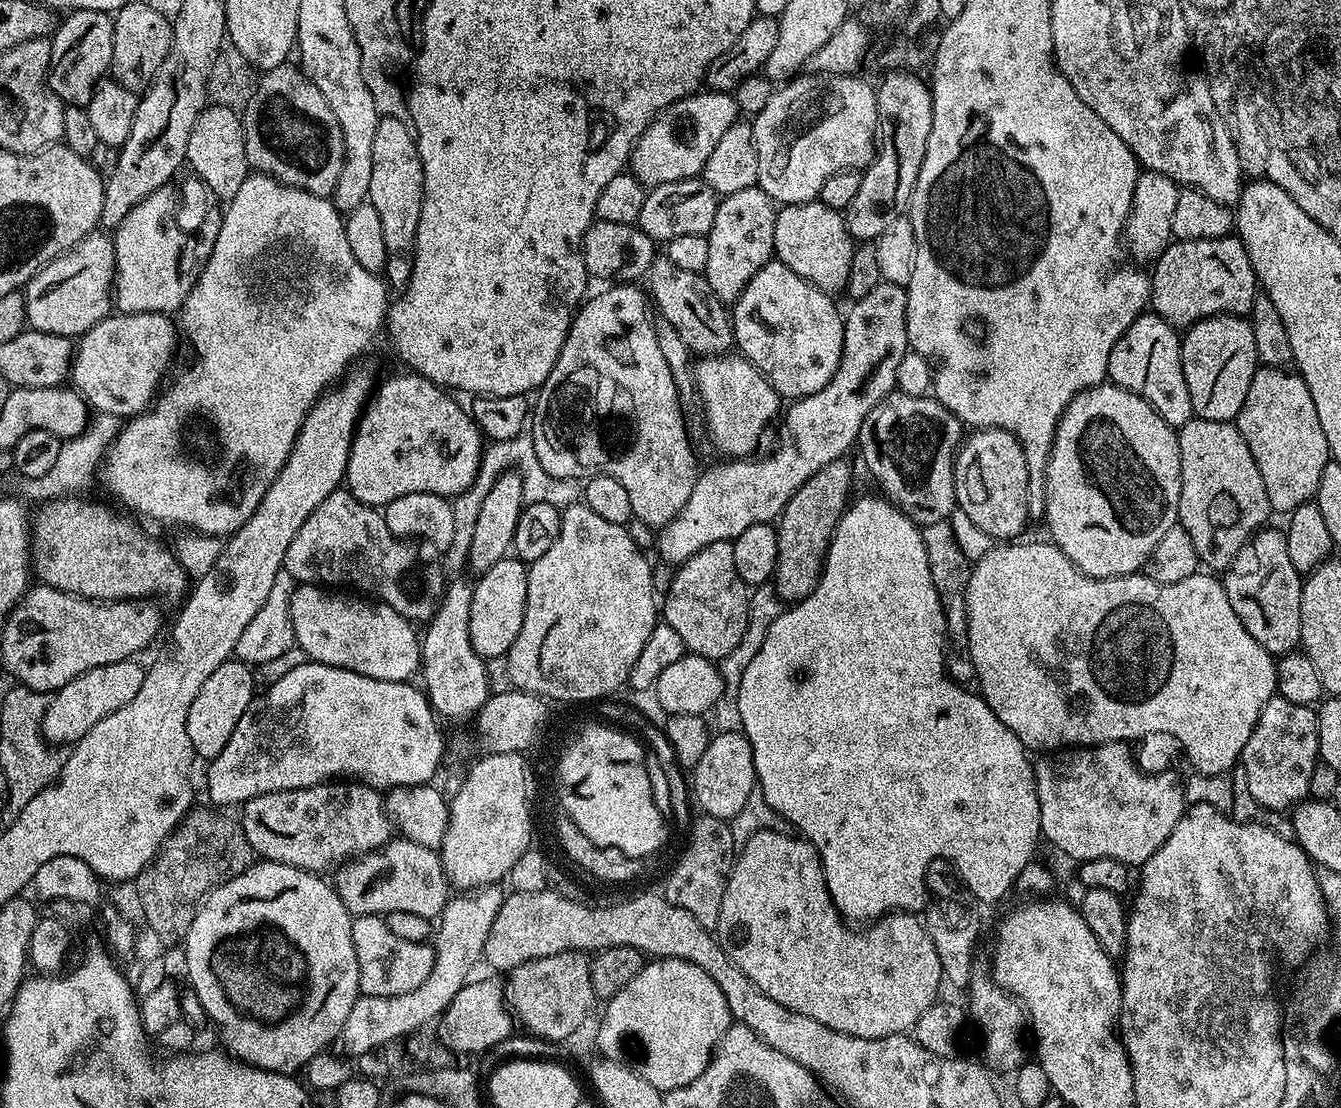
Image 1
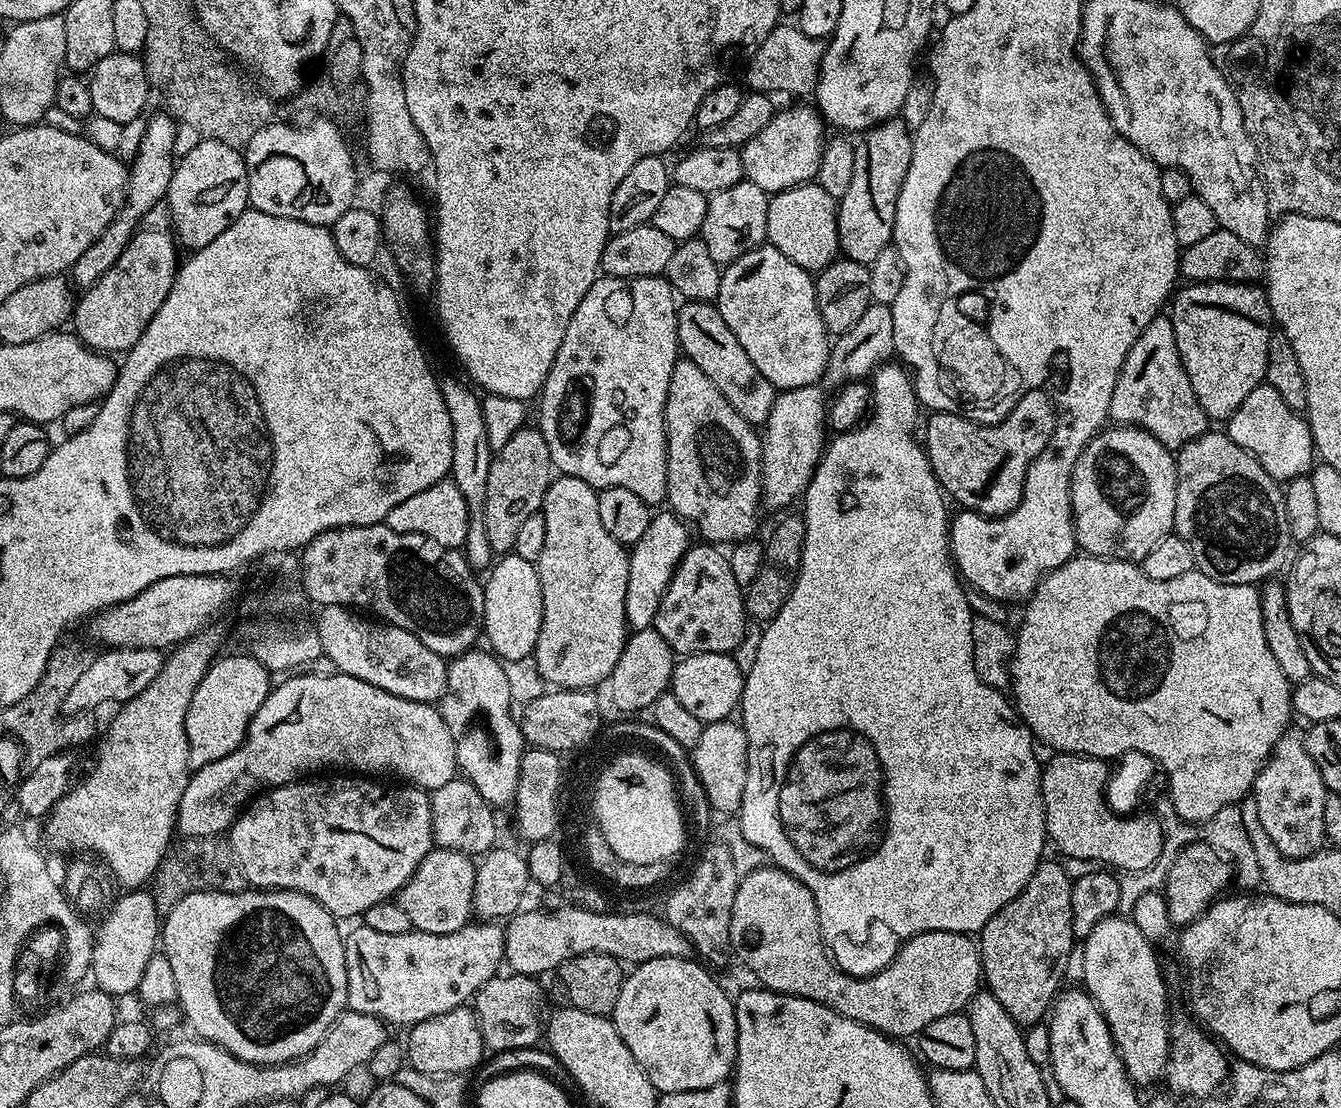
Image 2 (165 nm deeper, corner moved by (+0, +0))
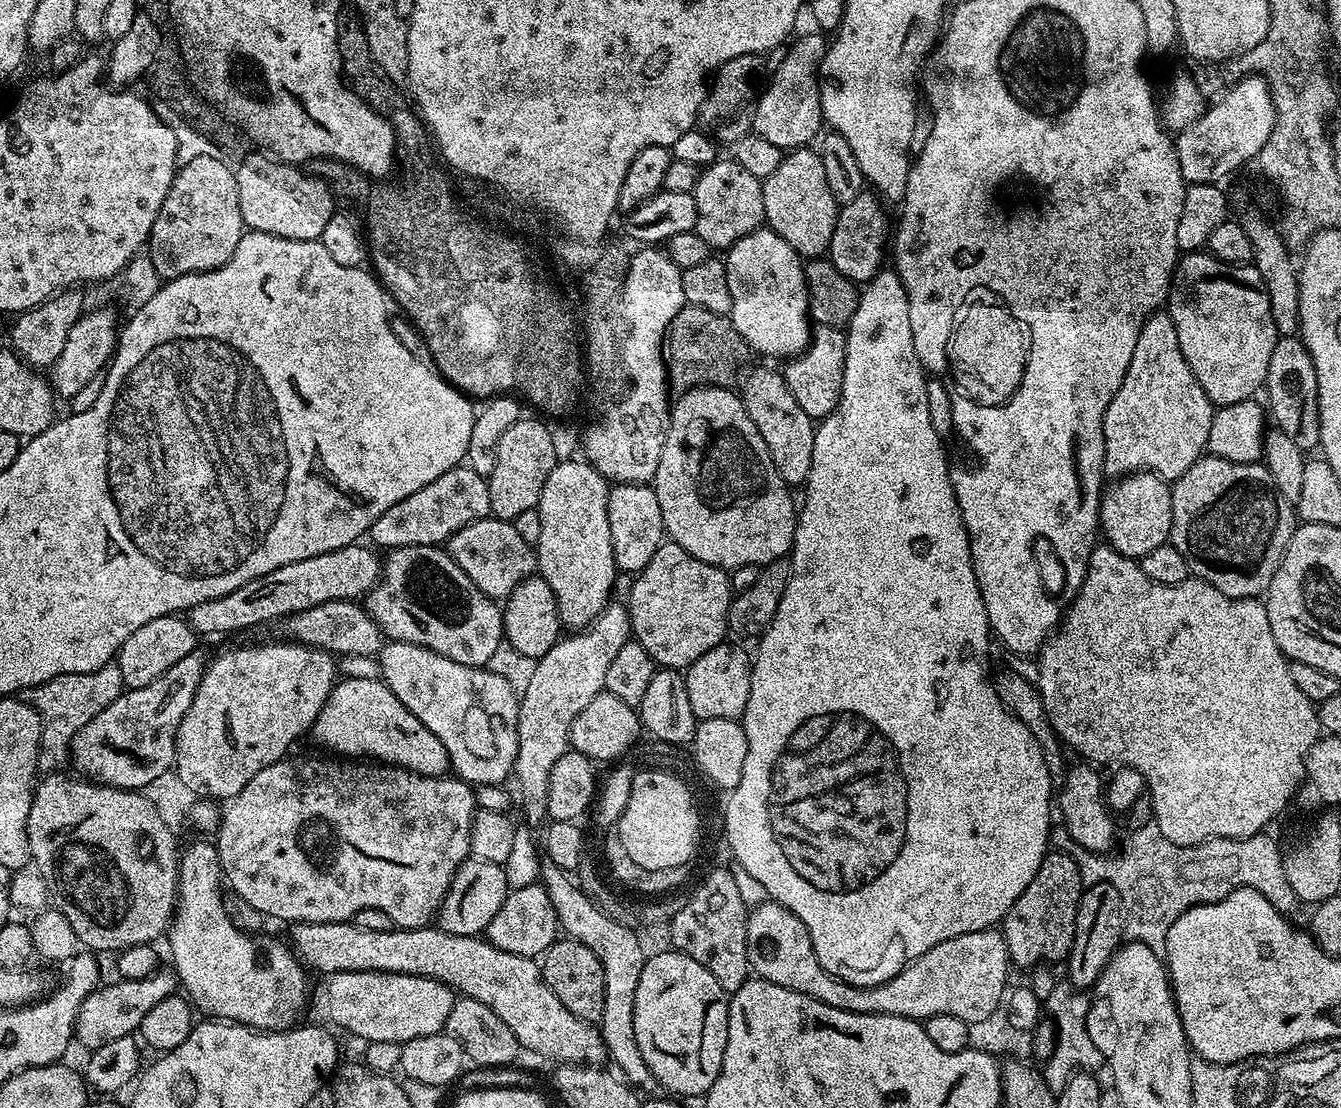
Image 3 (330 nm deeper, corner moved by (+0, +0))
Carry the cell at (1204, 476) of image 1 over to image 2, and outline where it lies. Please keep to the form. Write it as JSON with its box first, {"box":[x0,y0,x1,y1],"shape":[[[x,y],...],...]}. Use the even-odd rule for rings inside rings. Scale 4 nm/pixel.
{"box":[1172,430,1294,584],"shape":[[[1209,430],[1203,432],[1198,438],[1194,438],[1189,444],[1185,444],[1183,448],[1175,453],[1176,458],[1176,497],[1174,498],[1174,522],[1172,527],[1175,535],[1181,536],[1186,542],[1186,546],[1190,546],[1191,552],[1194,554],[1194,562],[1196,563],[1195,571],[1206,574],[1210,578],[1214,578],[1218,582],[1226,582],[1227,584],[1255,584],[1267,581],[1280,567],[1289,559],[1288,547],[1294,544],[1290,530],[1288,529],[1288,519],[1286,518],[1286,502],[1284,501],[1283,487],[1274,478],[1270,478],[1270,474],[1266,474],[1266,470],[1262,470],[1260,463],[1254,459],[1246,450],[1242,450],[1242,446],[1238,446],[1238,442],[1234,442],[1229,438],[1227,431]]]}

